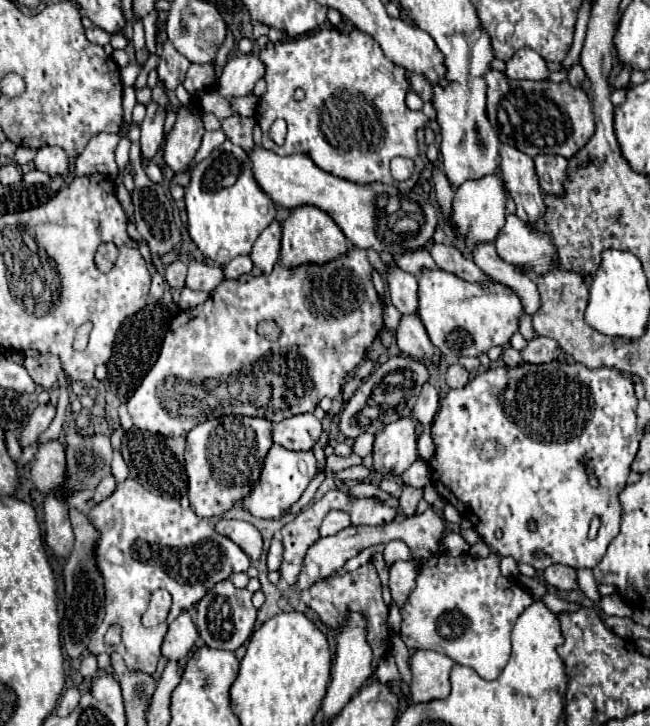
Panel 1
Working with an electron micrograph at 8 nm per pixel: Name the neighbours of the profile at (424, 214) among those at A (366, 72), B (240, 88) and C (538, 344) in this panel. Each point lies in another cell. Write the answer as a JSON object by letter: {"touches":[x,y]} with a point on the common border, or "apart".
{"A":{"touches":[335,174]},"B":"apart","C":"apart"}

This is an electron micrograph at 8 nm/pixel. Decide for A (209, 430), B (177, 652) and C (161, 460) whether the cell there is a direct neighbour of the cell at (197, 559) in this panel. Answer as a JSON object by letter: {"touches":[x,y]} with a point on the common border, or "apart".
{"A":{"touches":[200,516]},"B":{"touches":[168,625]},"C":{"touches":[152,492]}}

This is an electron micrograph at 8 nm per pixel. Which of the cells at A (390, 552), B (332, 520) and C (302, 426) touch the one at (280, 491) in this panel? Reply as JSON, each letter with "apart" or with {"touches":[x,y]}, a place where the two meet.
{"A":"apart","B":"apart","C":{"touches":[291,448]}}

